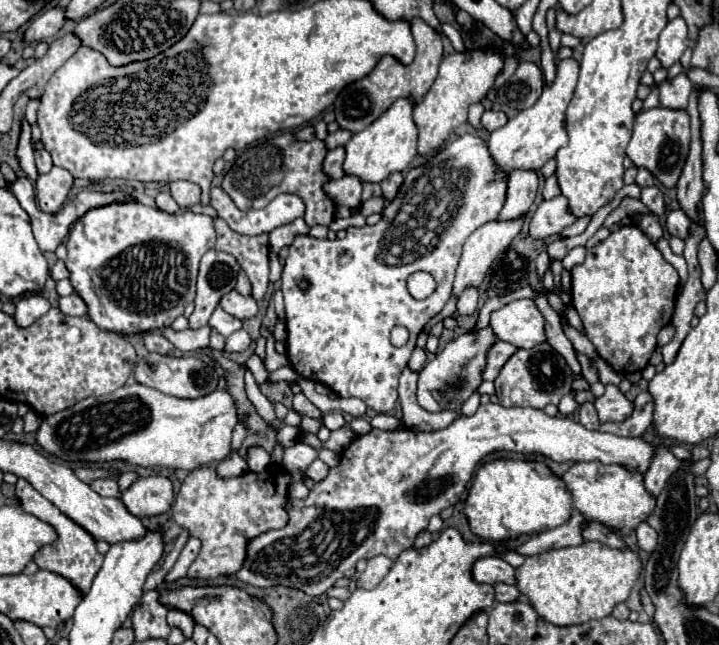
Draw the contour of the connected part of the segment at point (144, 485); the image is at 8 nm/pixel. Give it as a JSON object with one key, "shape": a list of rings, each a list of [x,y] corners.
{"shape":[[[163,475],[137,479],[127,491],[123,491],[121,501],[139,519],[161,515],[169,511],[173,503],[173,485]]]}

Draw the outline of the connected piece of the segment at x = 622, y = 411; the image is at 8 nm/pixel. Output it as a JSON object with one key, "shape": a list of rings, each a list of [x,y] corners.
{"shape":[[[605,385],[605,395],[595,399],[595,409],[601,423],[607,421],[623,421],[627,419],[627,413],[631,413],[631,401],[625,399],[625,395],[619,391],[617,385]]]}

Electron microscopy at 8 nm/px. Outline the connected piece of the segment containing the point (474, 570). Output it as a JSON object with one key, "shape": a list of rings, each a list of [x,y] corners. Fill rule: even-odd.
{"shape":[[[497,555],[477,559],[471,567],[471,575],[473,575],[473,581],[487,583],[487,585],[495,585],[495,583],[513,585],[515,583],[515,569]]]}

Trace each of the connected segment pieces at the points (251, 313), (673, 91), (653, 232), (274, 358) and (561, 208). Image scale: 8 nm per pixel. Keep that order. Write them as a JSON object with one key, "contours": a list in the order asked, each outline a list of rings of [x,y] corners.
{"contours":[[[[229,291],[229,293],[225,293],[223,295],[223,299],[221,299],[221,303],[219,303],[229,315],[233,315],[233,317],[237,317],[237,319],[251,319],[251,317],[255,317],[255,313],[257,313],[257,301],[253,299],[253,297],[245,297],[245,295],[241,295],[239,291]]],[[[685,73],[677,75],[673,81],[663,81],[659,87],[659,101],[661,107],[667,109],[687,109],[689,95],[693,91],[693,83],[687,79]]],[[[643,213],[643,215],[639,215],[639,229],[653,241],[653,243],[657,243],[661,237],[663,237],[663,227],[661,227],[661,223],[659,223],[659,217],[657,215],[653,215],[653,213]]],[[[261,327],[261,335],[266,338],[266,356],[264,366],[267,372],[275,371],[289,364],[285,355],[277,353],[275,350],[275,339],[272,333],[264,327]]],[[[557,195],[549,201],[543,201],[529,223],[529,235],[533,239],[545,239],[551,235],[557,235],[567,225],[573,225],[575,217],[567,213],[567,199],[563,195]]]]}

